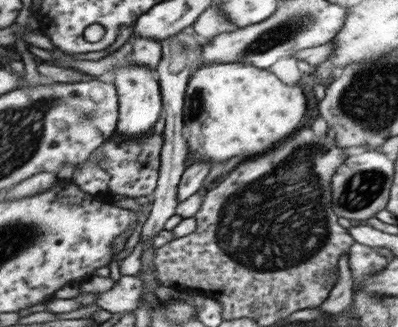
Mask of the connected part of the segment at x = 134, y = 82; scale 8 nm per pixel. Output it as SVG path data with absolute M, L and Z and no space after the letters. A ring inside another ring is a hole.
M127 64L127 66L110 68L99 79L112 82L119 95L119 114L115 133L122 137L132 137L151 132L163 108L162 100L160 100L160 87L152 76L152 70Z

